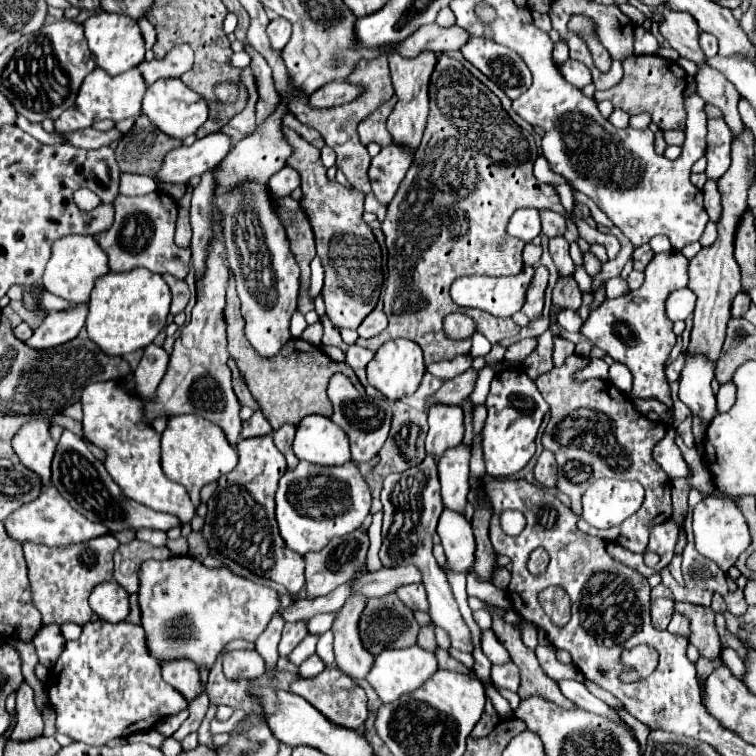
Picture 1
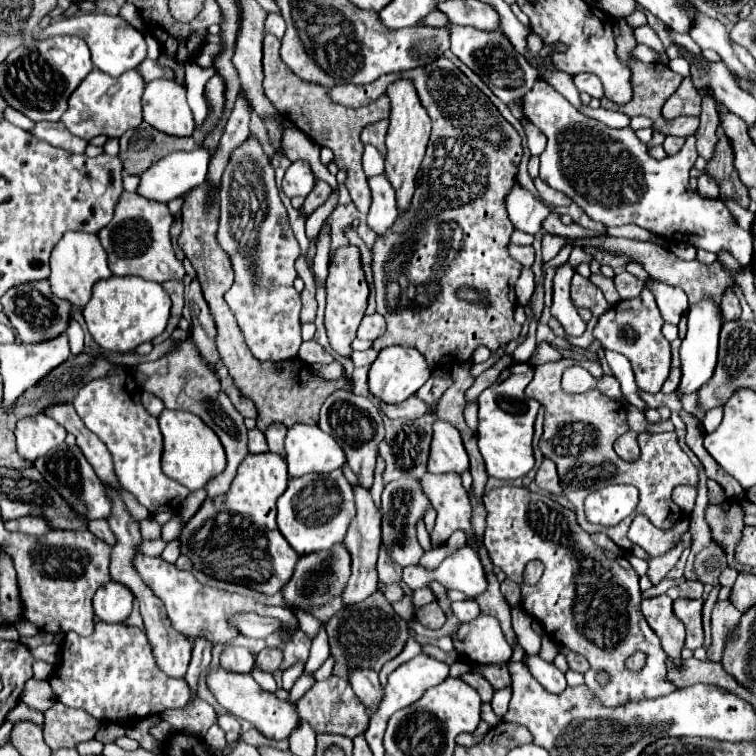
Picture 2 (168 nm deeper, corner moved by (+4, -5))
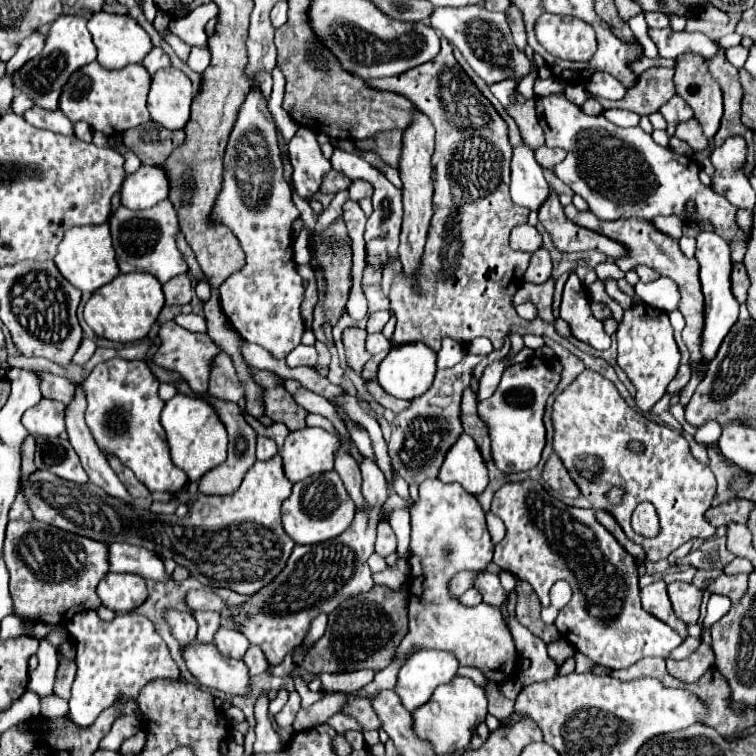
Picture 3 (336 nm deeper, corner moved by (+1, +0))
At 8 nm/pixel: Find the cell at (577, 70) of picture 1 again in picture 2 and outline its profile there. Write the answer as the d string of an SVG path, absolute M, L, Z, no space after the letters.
M580 73L574 77L574 83L578 87L578 91L584 91L588 93L590 97L596 97L596 99L602 99L604 97L604 87L602 87L602 81L596 77L596 75L590 75L590 73Z

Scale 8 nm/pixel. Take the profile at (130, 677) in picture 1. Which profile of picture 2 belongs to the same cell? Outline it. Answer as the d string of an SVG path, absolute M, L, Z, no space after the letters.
M96 623L96 631L90 637L80 637L78 633L70 631L62 643L62 663L58 665L54 677L50 679L54 695L66 707L84 709L100 723L122 723L130 725L140 717L158 715L166 709L180 709L190 699L190 687L186 687L184 679L170 679L162 675L160 667L154 663L150 641L146 633L138 627L130 627L124 623Z

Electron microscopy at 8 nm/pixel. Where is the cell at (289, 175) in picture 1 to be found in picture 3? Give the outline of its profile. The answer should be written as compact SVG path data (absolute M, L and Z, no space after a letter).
M300 126L289 143L289 156L295 192L301 198L313 196L319 190L323 176L331 170L329 160L323 158L316 133L305 126Z

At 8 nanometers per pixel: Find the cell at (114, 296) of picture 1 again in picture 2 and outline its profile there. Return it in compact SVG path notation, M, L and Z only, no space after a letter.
M110 277L94 285L92 299L84 307L82 315L92 339L102 349L128 353L134 351L140 343L152 341L164 331L170 315L170 305L170 297L154 281L146 281L142 277Z

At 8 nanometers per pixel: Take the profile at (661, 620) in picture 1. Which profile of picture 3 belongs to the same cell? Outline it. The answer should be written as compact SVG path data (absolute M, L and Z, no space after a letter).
M663 580L659 582L653 582L649 586L645 586L641 590L641 596L643 596L643 608L653 614L655 618L659 618L661 622L673 622L669 624L681 638L687 636L687 624L681 622L675 614L673 614L673 608L671 608L671 600L667 596L667 584Z

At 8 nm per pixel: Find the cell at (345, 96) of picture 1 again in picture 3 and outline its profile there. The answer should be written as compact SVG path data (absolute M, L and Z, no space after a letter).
M443 38L441 40L441 52L427 64L421 64L413 70L407 70L405 74L399 74L399 76L389 76L389 78L379 78L379 80L365 80L365 84L371 88L371 90L383 90L383 92L395 92L395 94L401 94L405 98L409 98L419 110L423 110L423 114L429 116L429 120L433 122L433 126L437 128L437 134L435 134L435 154L433 154L433 182L435 182L435 194L433 194L433 218L431 218L431 224L429 224L429 234L427 234L427 244L425 244L425 252L421 256L421 266L417 270L417 280L415 278L409 278L403 270L397 272L393 276L393 284L391 284L391 292L389 292L389 310L391 314L395 316L397 324L395 324L395 332L391 336L391 340L395 344L407 344L407 342L423 342L427 344L431 350L439 352L441 350L441 342L443 338L453 338L457 342L461 342L463 346L467 346L473 338L479 338L479 336L485 336L491 340L493 348L499 350L505 342L505 336L509 334L509 330L521 326L529 326L527 320L519 318L515 308L513 308L513 294L517 292L517 288L523 284L523 272L527 270L527 264L529 264L529 258L531 254L529 252L515 252L509 248L509 232L511 228L519 226L519 224L525 224L527 222L527 216L529 216L529 210L517 206L511 202L509 198L509 164L511 164L511 154L513 154L513 146L509 142L509 128L505 124L505 120L497 114L497 110L493 108L493 104L477 90L477 86L473 84L473 80L465 74L465 70L459 66L459 62L455 60L453 56L453 50L451 50L451 44Z

